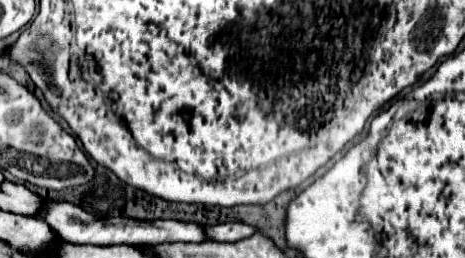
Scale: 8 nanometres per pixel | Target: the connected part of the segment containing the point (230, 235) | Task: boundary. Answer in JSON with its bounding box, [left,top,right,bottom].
[206,222,258,242]

